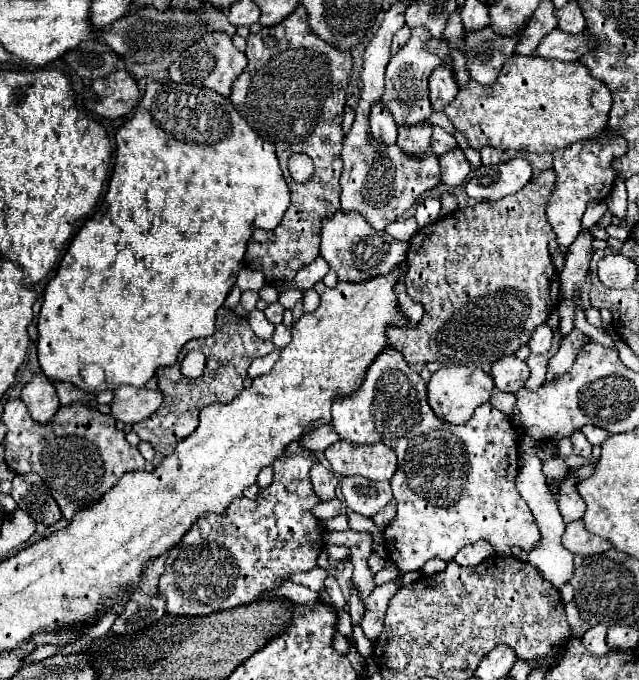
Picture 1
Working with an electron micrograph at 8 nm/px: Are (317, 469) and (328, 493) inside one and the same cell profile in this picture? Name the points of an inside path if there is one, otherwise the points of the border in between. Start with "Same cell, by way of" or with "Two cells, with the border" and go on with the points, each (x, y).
Same cell, by way of (318, 488)

